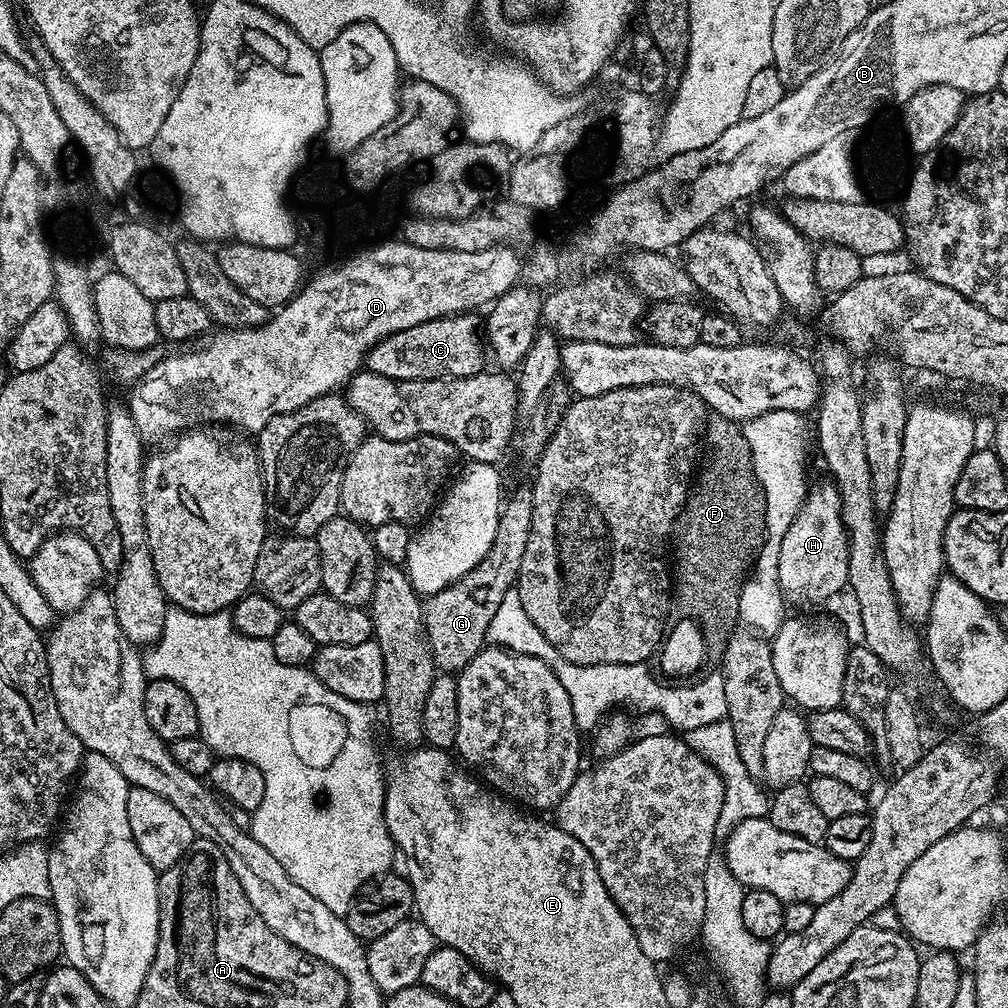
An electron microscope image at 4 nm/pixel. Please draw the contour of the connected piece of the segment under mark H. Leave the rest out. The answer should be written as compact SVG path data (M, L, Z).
M820 484L804 497L804 505L798 510L794 522L790 524L790 530L786 530L780 543L778 582L785 597L796 604L816 604L819 600L828 600L848 588L848 532L844 529L844 519L840 517L840 492L835 484Z

